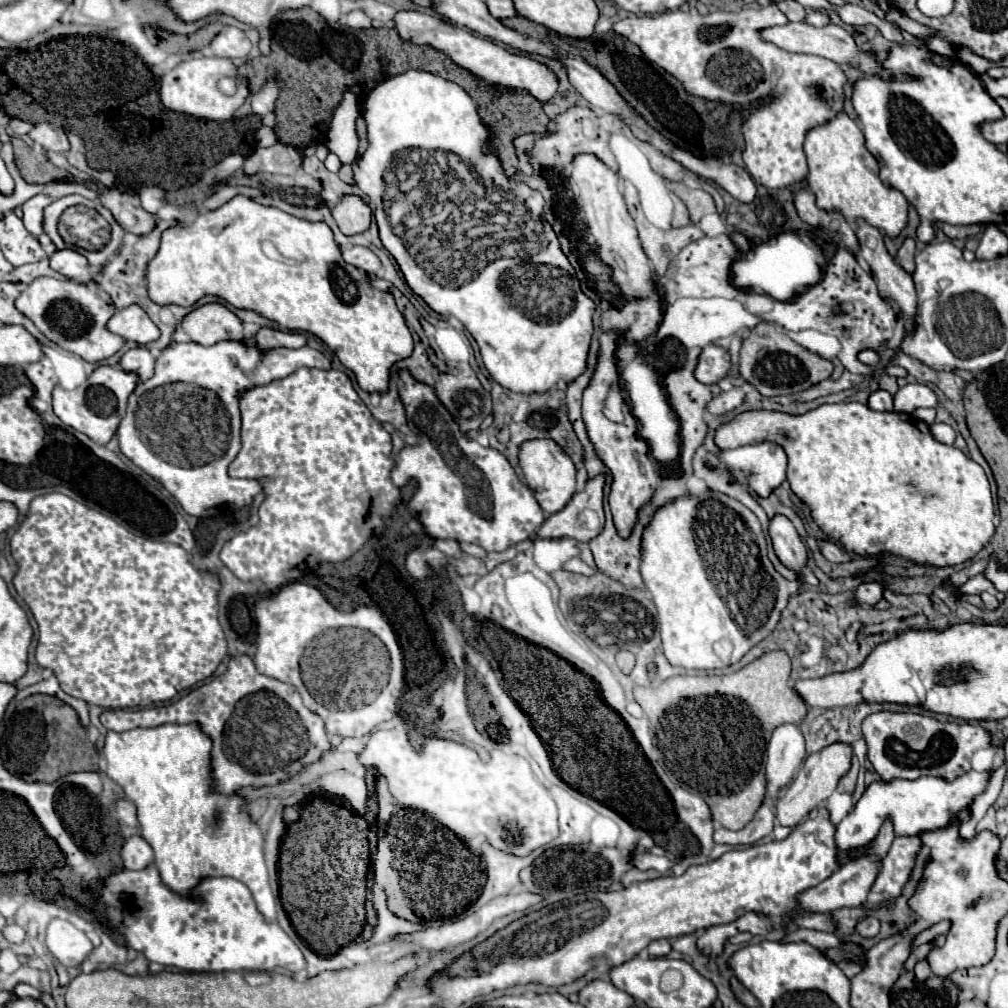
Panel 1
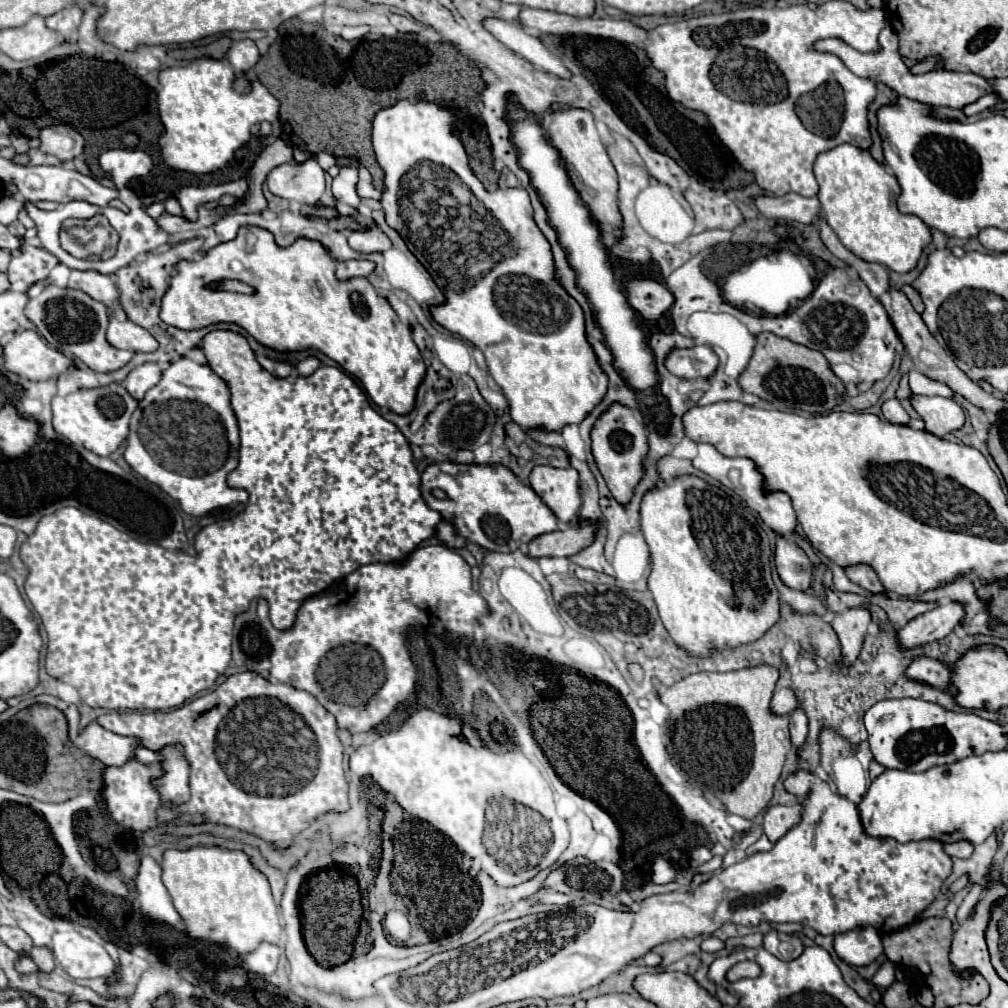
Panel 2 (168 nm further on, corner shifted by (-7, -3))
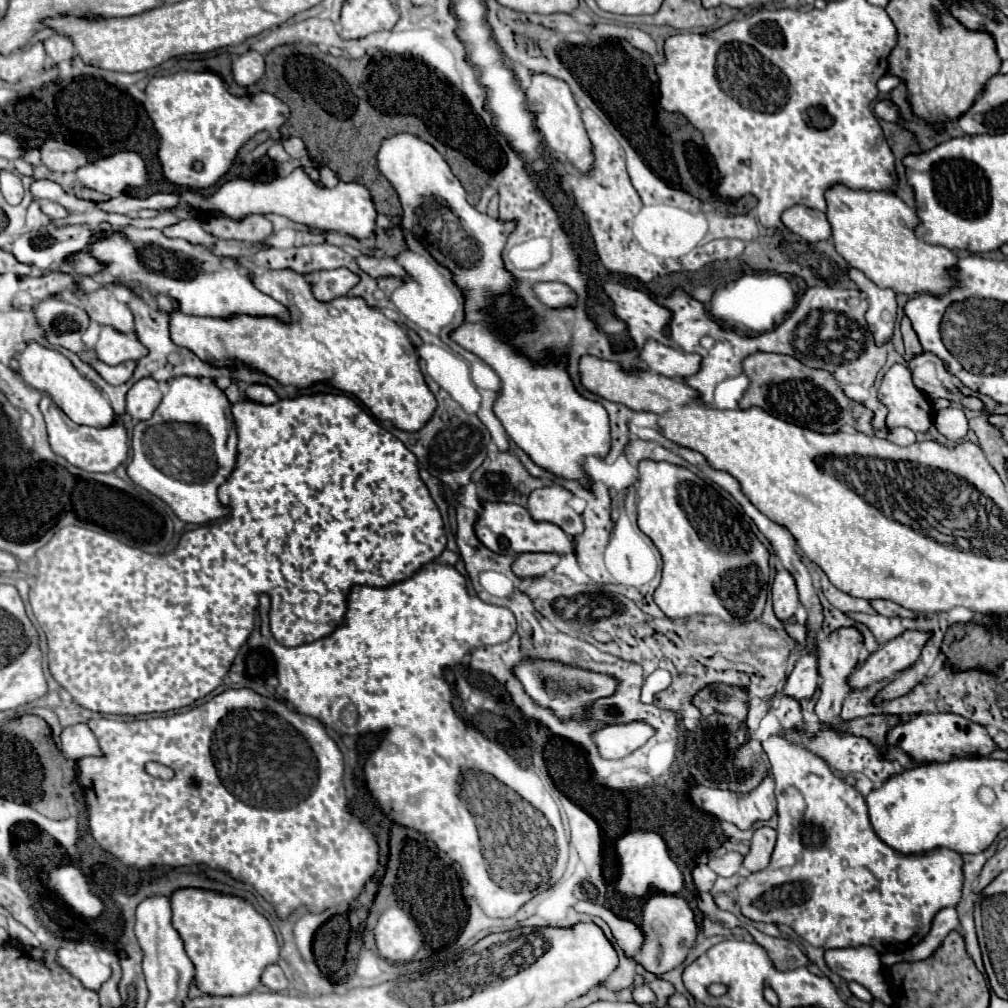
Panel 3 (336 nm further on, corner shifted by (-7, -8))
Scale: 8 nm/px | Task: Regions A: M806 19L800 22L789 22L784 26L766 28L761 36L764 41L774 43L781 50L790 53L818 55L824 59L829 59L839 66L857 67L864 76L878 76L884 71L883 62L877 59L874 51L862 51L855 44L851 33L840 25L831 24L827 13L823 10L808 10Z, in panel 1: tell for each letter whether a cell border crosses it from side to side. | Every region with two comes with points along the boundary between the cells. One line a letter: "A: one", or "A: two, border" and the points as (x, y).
A: two, border (804, 19), (812, 25), (830, 24)

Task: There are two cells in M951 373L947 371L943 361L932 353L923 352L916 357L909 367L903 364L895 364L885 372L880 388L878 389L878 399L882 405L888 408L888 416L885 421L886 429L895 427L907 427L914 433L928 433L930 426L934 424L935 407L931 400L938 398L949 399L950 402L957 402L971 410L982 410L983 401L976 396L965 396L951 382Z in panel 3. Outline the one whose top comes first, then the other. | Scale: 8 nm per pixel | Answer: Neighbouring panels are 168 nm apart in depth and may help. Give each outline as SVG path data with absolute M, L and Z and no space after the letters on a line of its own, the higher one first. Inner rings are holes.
M923 352L909 363L909 370L914 385L931 400L944 398L949 399L950 402L962 404L971 410L983 409L984 402L976 396L968 397L959 392L959 389L951 382L953 376L938 356Z
M895 364L885 372L878 399L888 408L886 429L907 427L914 433L928 433L934 424L935 407L931 398L914 385L909 367Z

